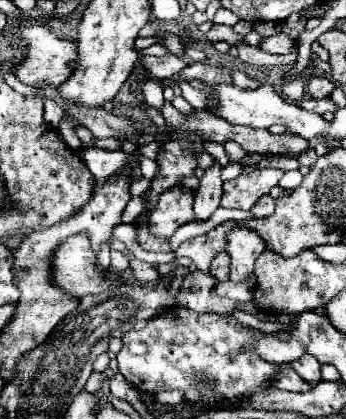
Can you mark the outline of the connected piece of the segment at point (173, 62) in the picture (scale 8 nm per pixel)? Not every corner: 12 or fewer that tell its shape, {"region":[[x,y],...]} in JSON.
{"region":[[143,56],[151,76],[167,78],[185,68],[183,60],[171,56]]}

